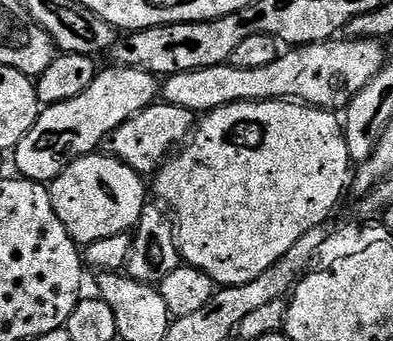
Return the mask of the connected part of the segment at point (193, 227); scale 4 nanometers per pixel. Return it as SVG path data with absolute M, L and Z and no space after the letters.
M269 101L267 103L232 103L229 107L219 107L207 112L199 120L190 138L156 172L155 198L170 208L174 216L174 234L180 244L180 257L187 266L196 267L212 278L213 284L220 287L237 287L256 280L266 269L273 267L281 257L297 243L310 229L325 226L332 210L344 195L344 186L349 186L350 160L348 158L348 139L344 135L344 125L336 111L325 111L322 107L305 105L299 101Z

